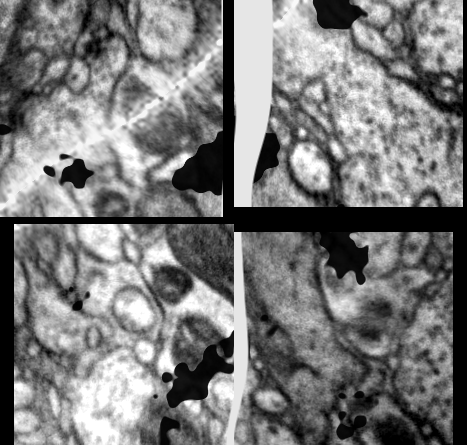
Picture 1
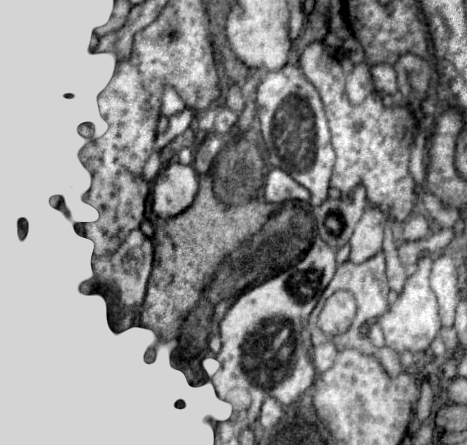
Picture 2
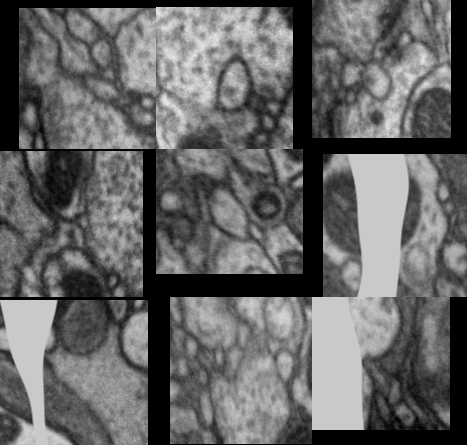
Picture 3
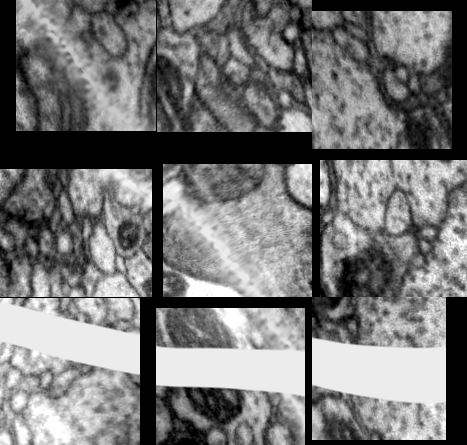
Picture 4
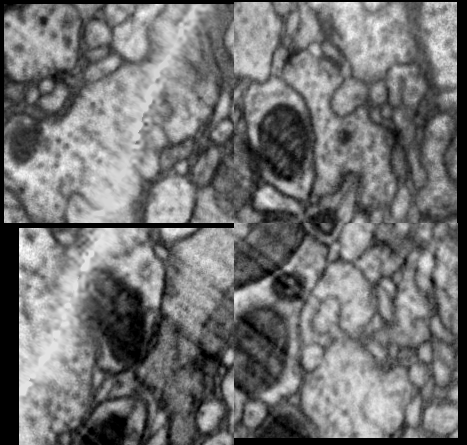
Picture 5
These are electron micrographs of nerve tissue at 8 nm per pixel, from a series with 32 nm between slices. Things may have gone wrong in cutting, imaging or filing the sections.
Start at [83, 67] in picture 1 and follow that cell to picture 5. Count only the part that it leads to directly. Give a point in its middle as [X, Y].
[353, 93]

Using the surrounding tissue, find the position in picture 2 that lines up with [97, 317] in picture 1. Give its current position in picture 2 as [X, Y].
[370, 317]

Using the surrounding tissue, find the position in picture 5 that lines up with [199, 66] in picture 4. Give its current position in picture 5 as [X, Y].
[242, 116]

